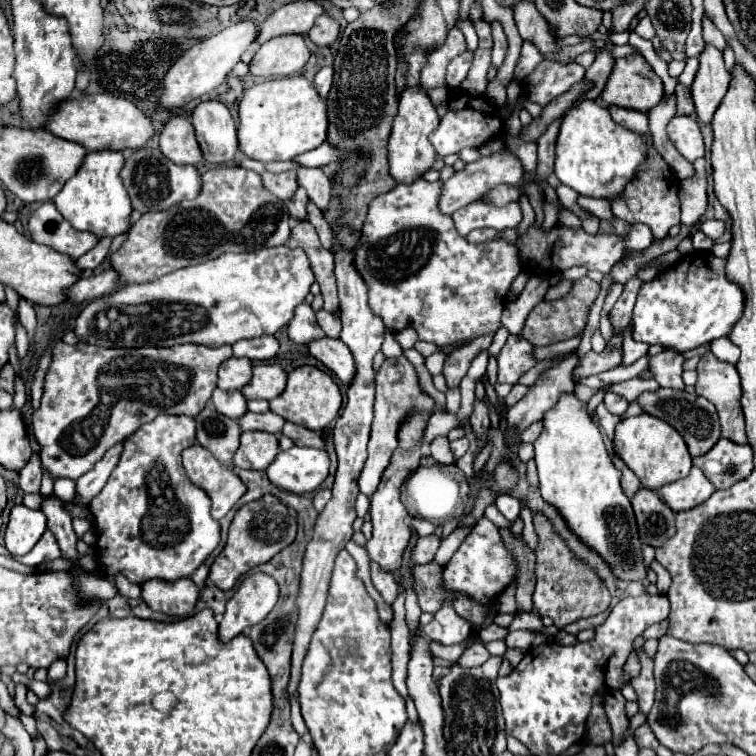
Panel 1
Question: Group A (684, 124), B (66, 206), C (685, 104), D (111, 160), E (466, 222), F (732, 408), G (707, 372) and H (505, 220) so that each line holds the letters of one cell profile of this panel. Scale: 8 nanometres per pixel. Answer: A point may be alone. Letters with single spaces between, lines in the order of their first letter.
A
B D
C
E H
F G

